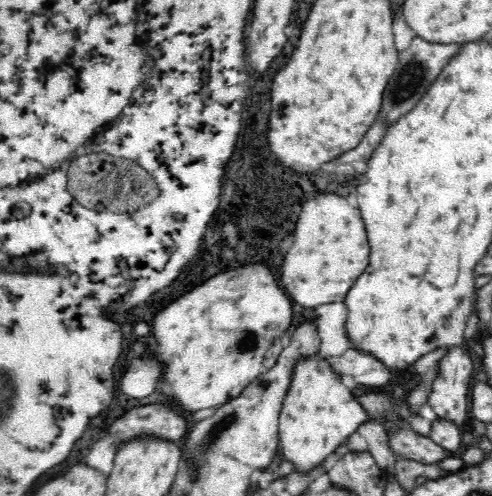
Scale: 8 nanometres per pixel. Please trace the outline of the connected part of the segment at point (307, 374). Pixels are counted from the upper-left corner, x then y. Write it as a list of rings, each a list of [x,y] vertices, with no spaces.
[[[316,352],[314,356],[296,358],[279,416],[283,458],[293,462],[297,470],[308,472],[324,463],[338,446],[346,444],[362,422],[372,421],[368,418],[370,416],[362,409],[354,393],[342,383],[340,374],[336,374],[326,356]]]

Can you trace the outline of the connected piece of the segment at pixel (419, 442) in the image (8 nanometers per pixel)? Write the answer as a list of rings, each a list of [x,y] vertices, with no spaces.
[[[398,429],[398,432],[390,434],[389,445],[395,450],[395,454],[422,462],[424,464],[440,464],[450,457],[450,451],[434,443],[429,437],[421,436],[415,429]]]

